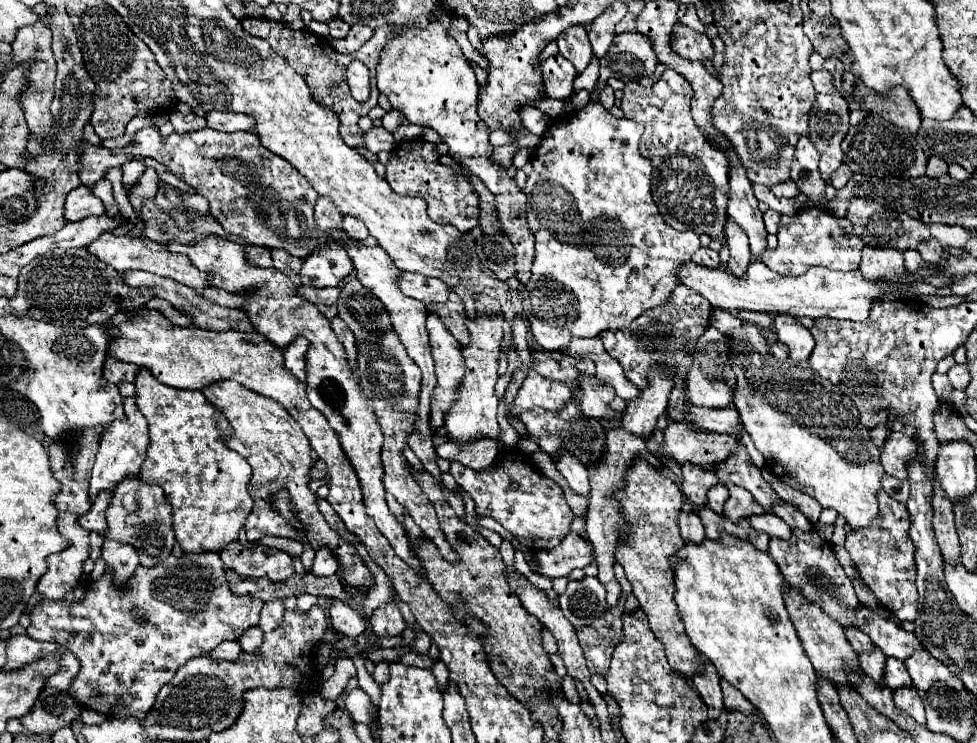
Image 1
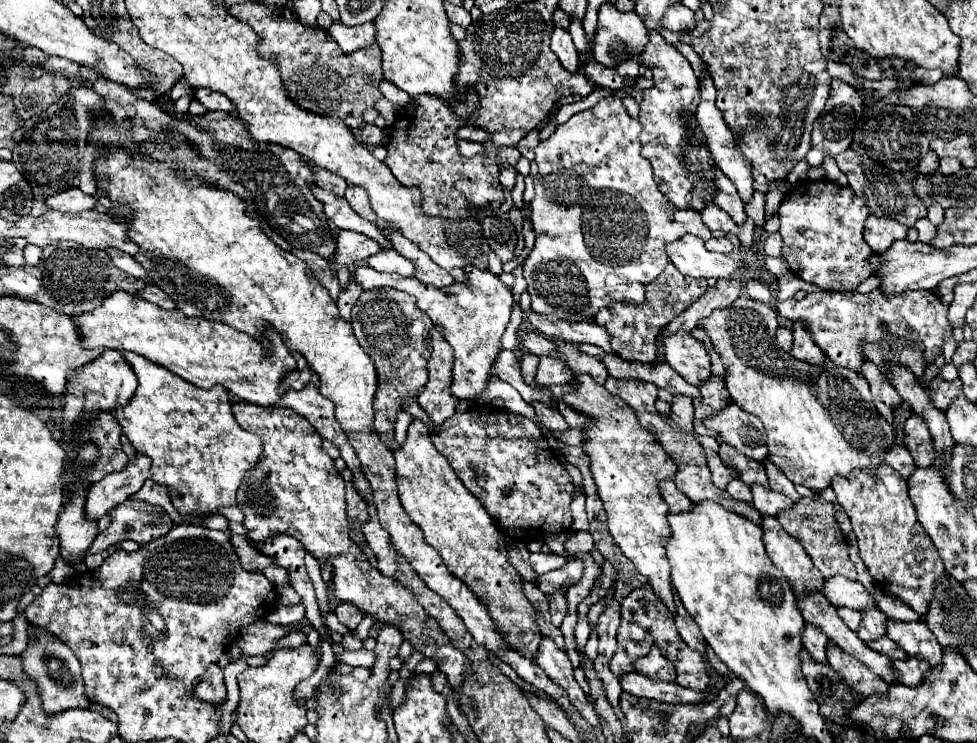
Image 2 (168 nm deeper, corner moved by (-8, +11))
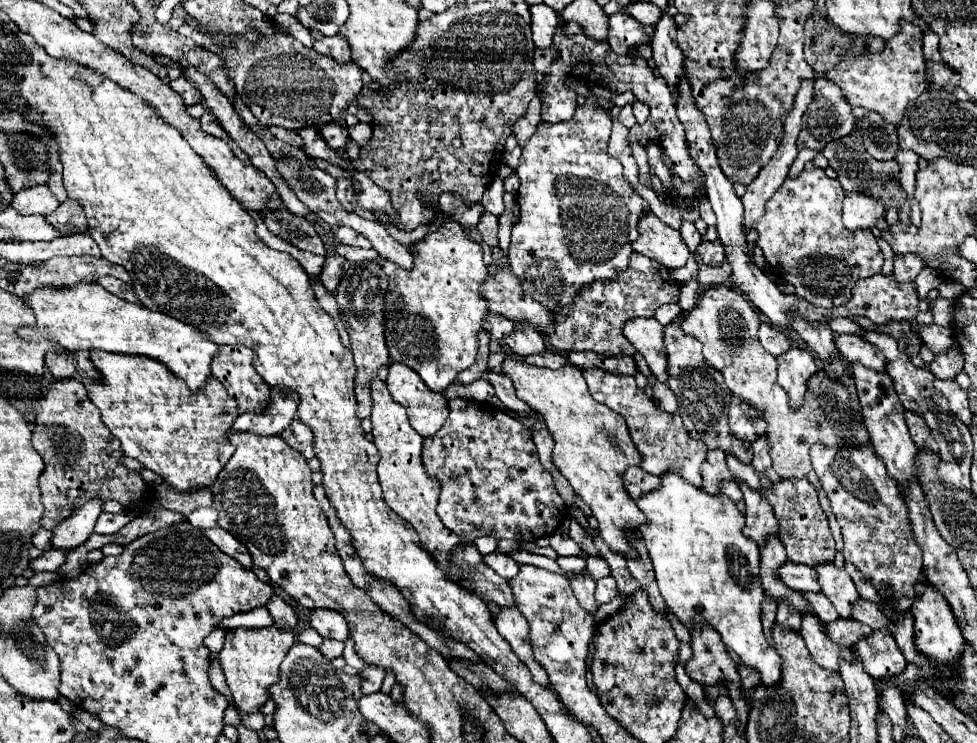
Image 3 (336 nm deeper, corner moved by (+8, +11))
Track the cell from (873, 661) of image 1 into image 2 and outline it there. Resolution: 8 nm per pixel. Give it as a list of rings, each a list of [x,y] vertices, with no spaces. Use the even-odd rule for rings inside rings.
[[[880,610],[864,612],[864,620],[862,620],[860,630],[858,630],[860,640],[870,644],[872,640],[878,640],[878,638],[886,636],[886,622],[888,622],[888,618]]]

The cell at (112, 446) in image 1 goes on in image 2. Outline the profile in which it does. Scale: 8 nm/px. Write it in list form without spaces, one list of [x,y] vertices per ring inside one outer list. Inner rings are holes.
[[[138,454],[128,460],[126,468],[104,476],[100,482],[94,482],[88,488],[86,498],[86,516],[100,520],[110,508],[122,504],[132,494],[136,494],[142,484],[150,478],[150,460],[144,454]]]

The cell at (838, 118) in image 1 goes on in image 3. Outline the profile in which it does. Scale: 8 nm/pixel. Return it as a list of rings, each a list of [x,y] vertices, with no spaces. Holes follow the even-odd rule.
[[[824,76],[816,78],[816,86],[814,86],[814,100],[808,106],[804,118],[802,118],[802,132],[798,136],[798,148],[812,148],[812,150],[822,150],[830,140],[838,140],[846,134],[850,134],[854,130],[854,114],[852,114],[852,106],[844,100],[842,90],[830,82],[824,80]]]

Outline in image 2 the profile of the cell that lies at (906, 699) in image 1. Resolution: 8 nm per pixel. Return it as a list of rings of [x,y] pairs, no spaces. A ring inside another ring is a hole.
[[[908,658],[908,660],[896,660],[894,668],[898,668],[900,672],[900,682],[906,686],[918,686],[924,682],[930,666],[924,664],[924,660],[916,660],[916,658]]]

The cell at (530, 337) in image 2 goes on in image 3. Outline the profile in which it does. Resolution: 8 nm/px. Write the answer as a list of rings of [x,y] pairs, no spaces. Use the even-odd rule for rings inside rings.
[[[488,310],[488,320],[484,320],[484,330],[496,338],[496,340],[502,340],[506,334],[510,334],[514,330],[514,322],[510,322],[508,318],[500,316],[500,314],[494,314]]]

